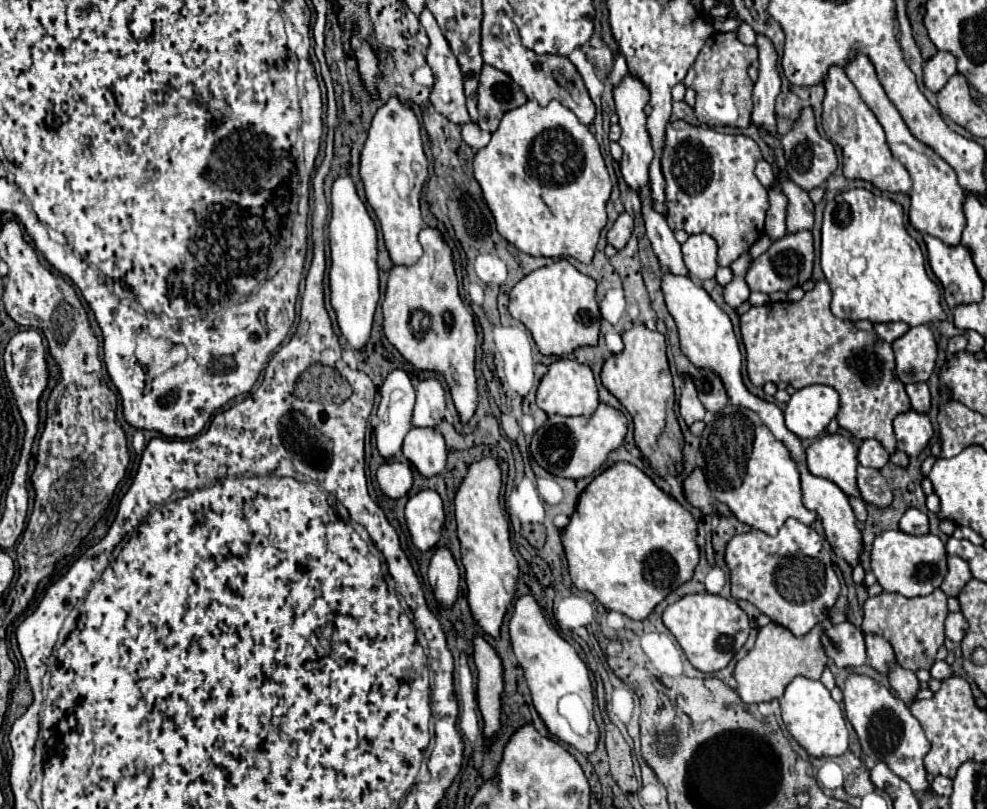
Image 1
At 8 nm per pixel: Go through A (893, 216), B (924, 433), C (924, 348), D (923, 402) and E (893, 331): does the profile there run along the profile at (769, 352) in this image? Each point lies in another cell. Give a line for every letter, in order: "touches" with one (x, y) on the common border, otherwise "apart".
A: touches (836, 315)
B: touches (893, 428)
C: touches (894, 365)
D: touches (908, 396)
E: touches (878, 335)

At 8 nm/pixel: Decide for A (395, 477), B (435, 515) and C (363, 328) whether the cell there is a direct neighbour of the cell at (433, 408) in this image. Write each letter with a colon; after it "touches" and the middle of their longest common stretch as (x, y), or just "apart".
A: apart
B: apart
C: apart

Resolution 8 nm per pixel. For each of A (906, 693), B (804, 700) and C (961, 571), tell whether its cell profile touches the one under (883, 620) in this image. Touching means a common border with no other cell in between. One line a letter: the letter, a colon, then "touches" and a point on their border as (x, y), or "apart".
A: touches (904, 667)
B: apart
C: touches (943, 592)

